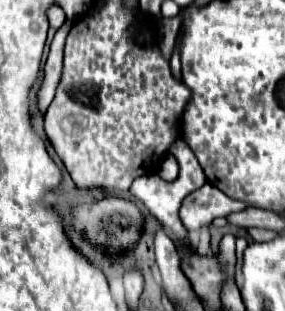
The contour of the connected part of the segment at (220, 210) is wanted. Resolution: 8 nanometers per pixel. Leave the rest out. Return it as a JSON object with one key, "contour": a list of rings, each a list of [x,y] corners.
{"contour":[[[209,182],[201,186],[199,190],[191,192],[179,210],[181,222],[189,232],[197,232],[201,226],[211,224],[213,218],[225,216],[231,212],[245,210],[247,202],[229,198],[225,192],[221,192],[217,186],[211,186]]]}

